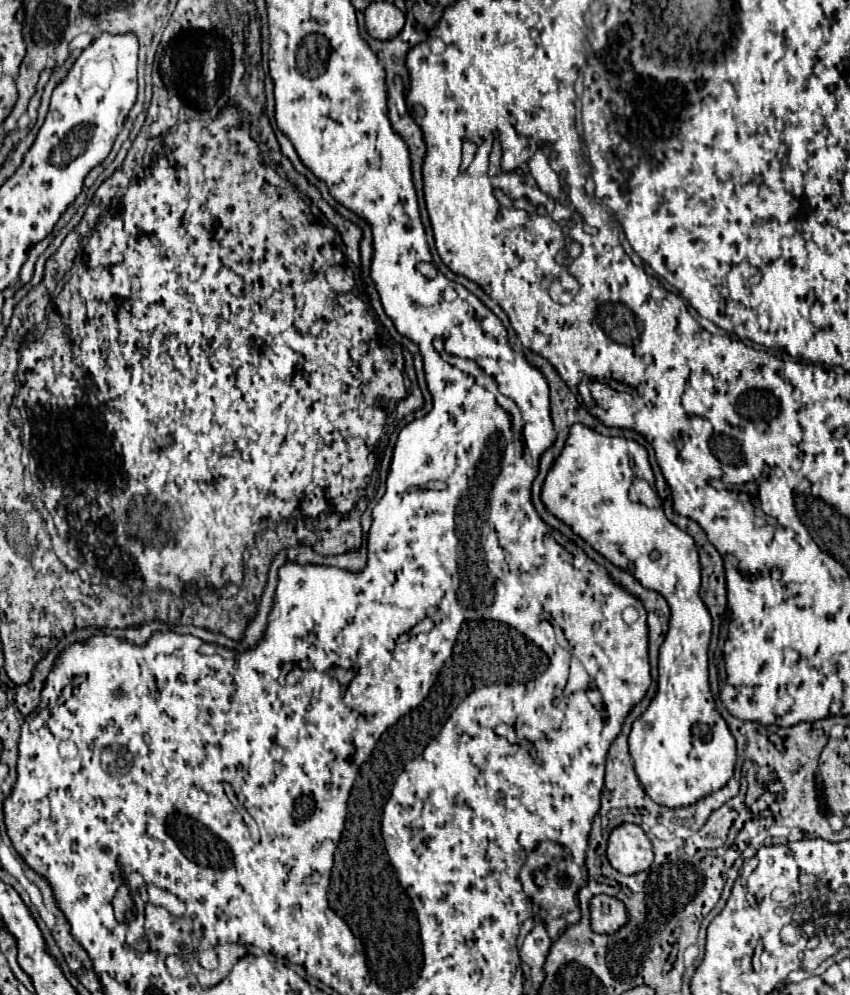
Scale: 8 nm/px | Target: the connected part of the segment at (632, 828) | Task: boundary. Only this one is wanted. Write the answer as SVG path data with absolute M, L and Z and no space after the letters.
M623 822L609 834L607 858L611 866L621 874L643 872L653 862L651 840L641 826Z

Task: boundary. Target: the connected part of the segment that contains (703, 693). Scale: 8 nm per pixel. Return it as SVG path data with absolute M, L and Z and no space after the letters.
M575 422L569 428L567 442L553 462L543 488L541 500L549 514L567 524L575 534L579 534L591 548L595 548L601 556L605 556L617 568L635 576L641 586L659 592L671 608L671 622L665 642L659 650L659 680L657 694L653 696L649 708L633 722L629 734L629 752L635 764L635 772L645 788L645 792L653 798L653 802L679 808L701 800L705 794L711 794L727 784L733 776L735 764L735 738L731 736L727 722L715 710L715 700L709 688L707 678L707 650L711 638L711 616L699 598L701 584L701 566L699 554L693 538L679 530L673 522L669 522L663 514L663 508L647 508L629 502L627 490L629 480L639 477L654 483L654 474L647 458L647 450L635 442L621 436L603 436L593 428L587 428L581 422Z

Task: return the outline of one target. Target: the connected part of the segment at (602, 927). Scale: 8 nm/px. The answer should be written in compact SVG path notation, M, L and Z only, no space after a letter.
M593 896L589 902L591 912L591 928L599 934L611 934L625 924L625 906L613 896Z

